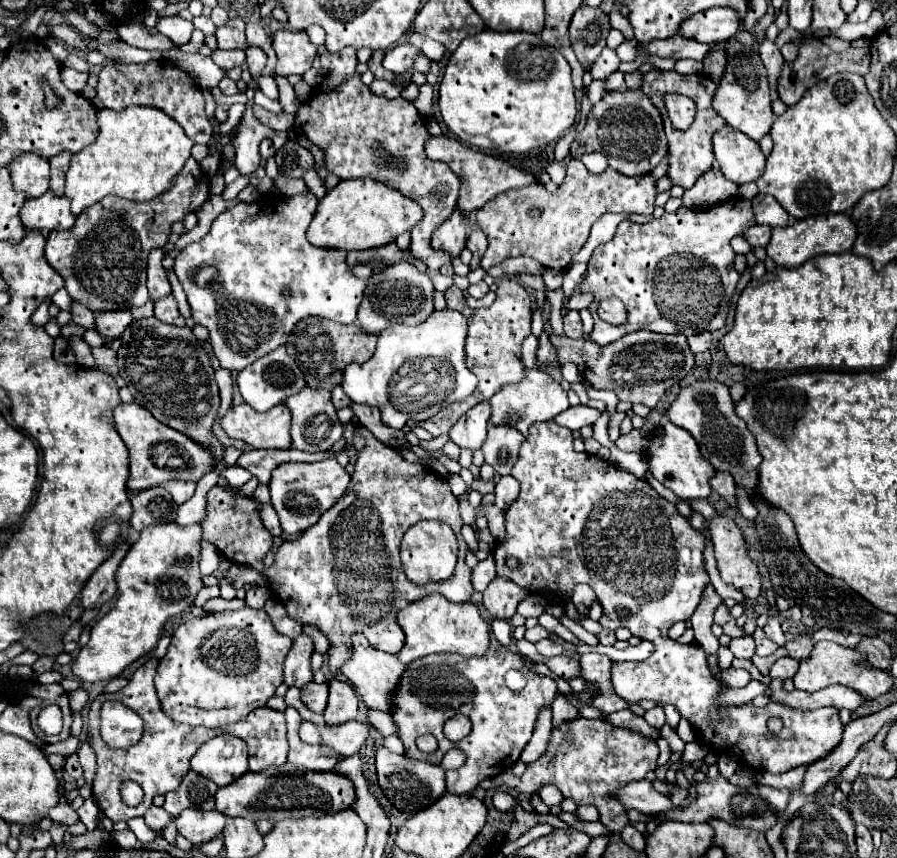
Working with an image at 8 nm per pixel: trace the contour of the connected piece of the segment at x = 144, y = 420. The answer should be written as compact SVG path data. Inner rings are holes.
M135 401L119 403L113 409L113 425L129 449L127 487L131 491L149 489L149 487L155 487L155 485L159 485L163 481L171 481L171 479L197 483L205 473L209 473L213 469L211 455L205 455L205 451L201 451L201 447L197 447L197 443L193 443L191 439L185 439L185 435L181 435L179 431L173 431L171 427L153 419L153 415ZM179 453L187 455L187 463L179 457Z

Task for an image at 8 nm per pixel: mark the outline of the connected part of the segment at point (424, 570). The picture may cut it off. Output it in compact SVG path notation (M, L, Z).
M421 521L415 523L403 537L401 543L401 563L405 569L405 575L413 583L439 583L453 575L455 563L457 563L457 539L451 527L443 521Z

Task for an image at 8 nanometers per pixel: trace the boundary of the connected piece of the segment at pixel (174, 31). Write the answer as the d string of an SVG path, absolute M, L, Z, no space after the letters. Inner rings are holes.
M179 15L159 18L155 27L165 37L173 39L179 47L185 45L185 43L189 43L189 39L191 39L194 30L192 21L185 20Z

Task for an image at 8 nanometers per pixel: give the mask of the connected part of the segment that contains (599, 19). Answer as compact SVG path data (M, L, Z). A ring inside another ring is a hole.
M581 5L575 11L569 25L569 37L571 47L585 69L589 69L589 65L601 55L609 31L611 31L609 15L603 13L601 7Z

